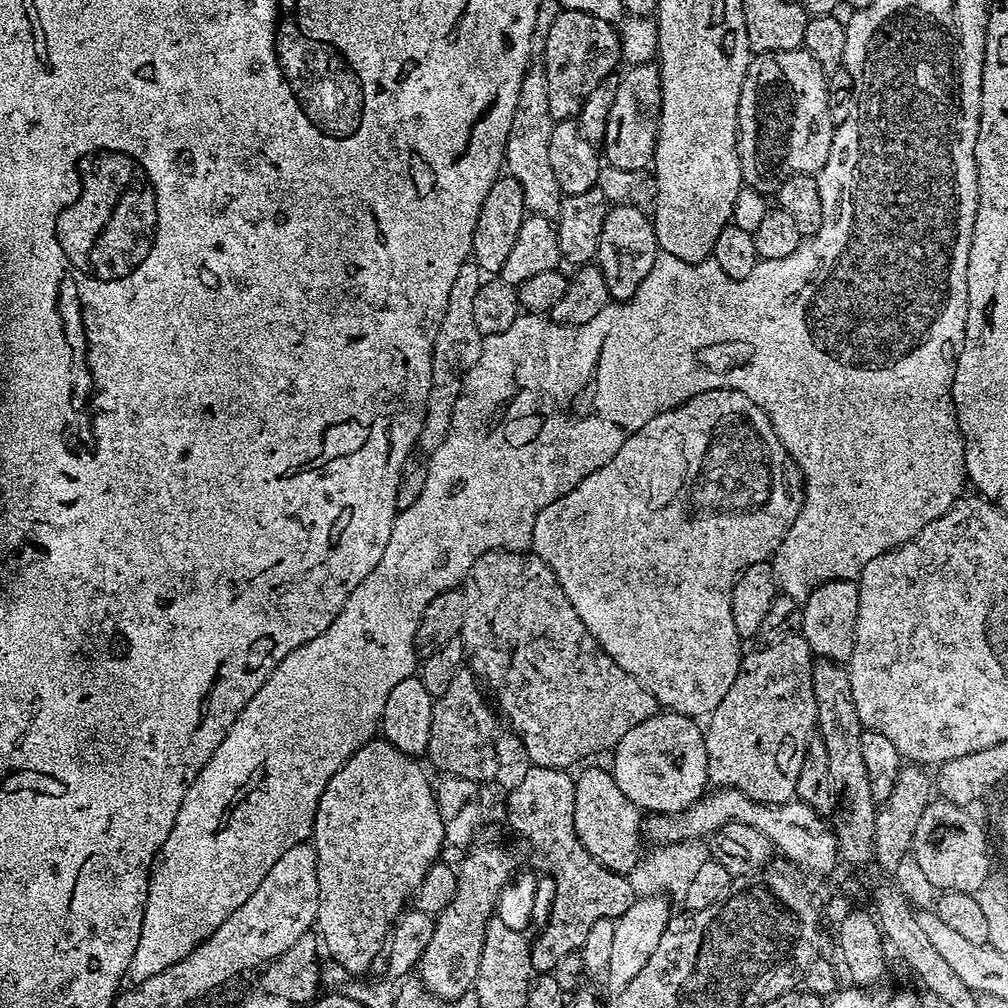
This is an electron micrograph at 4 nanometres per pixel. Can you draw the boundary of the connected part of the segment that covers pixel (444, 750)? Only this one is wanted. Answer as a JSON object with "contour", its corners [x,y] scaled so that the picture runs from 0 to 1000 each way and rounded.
{"contour":[[[457,665],[446,673],[446,681],[442,681],[442,685],[430,693],[423,754],[434,762],[434,767],[473,776],[488,776],[492,772],[493,707],[484,703],[475,682],[477,680],[467,666]]]}

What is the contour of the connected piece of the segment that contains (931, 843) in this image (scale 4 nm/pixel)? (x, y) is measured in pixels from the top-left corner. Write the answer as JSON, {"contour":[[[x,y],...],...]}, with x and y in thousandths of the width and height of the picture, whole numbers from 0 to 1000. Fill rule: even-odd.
{"contour":[[[929,792],[915,804],[907,825],[903,848],[915,859],[919,875],[930,885],[962,885],[967,887],[978,874],[981,861],[981,830],[971,821],[965,807],[954,807],[942,801],[942,796]]]}

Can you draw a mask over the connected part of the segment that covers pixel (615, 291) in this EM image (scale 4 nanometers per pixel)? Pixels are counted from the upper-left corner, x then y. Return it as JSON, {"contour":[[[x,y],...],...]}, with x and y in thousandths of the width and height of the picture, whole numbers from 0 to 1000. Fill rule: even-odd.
{"contour":[[[613,202],[604,205],[601,220],[597,220],[597,236],[593,240],[590,261],[597,268],[597,276],[601,276],[603,292],[608,299],[629,296],[633,284],[637,284],[637,276],[645,272],[645,264],[649,264],[652,253],[651,223],[648,215],[629,203]]]}

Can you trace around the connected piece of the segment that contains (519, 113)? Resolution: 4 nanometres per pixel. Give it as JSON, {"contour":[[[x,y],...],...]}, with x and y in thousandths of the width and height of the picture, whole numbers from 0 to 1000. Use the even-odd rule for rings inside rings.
{"contour":[[[536,62],[527,63],[520,72],[506,133],[503,134],[501,166],[503,172],[514,177],[515,184],[518,185],[521,209],[529,214],[538,214],[547,219],[551,219],[552,214],[557,210],[557,200],[560,195],[546,162],[545,145],[550,123],[546,101],[543,98],[540,64]]]}

